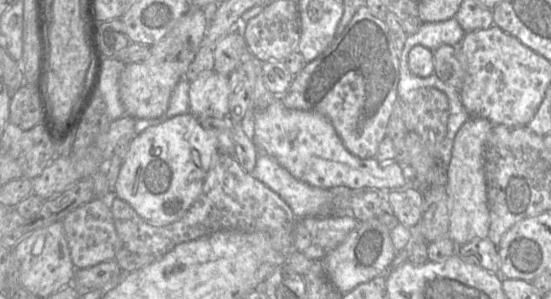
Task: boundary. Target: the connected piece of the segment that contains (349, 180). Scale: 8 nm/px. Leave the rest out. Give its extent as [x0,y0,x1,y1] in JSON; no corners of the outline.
[253,96,407,190]

